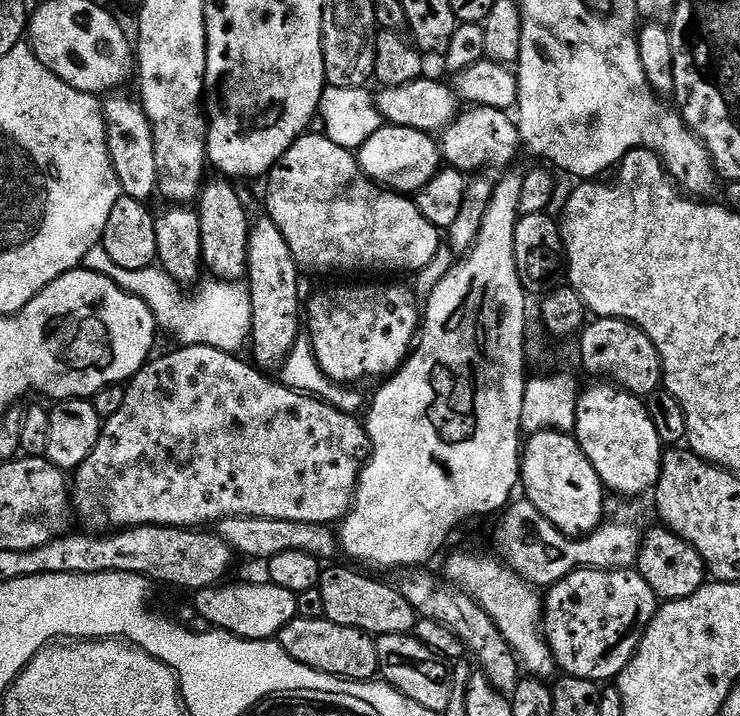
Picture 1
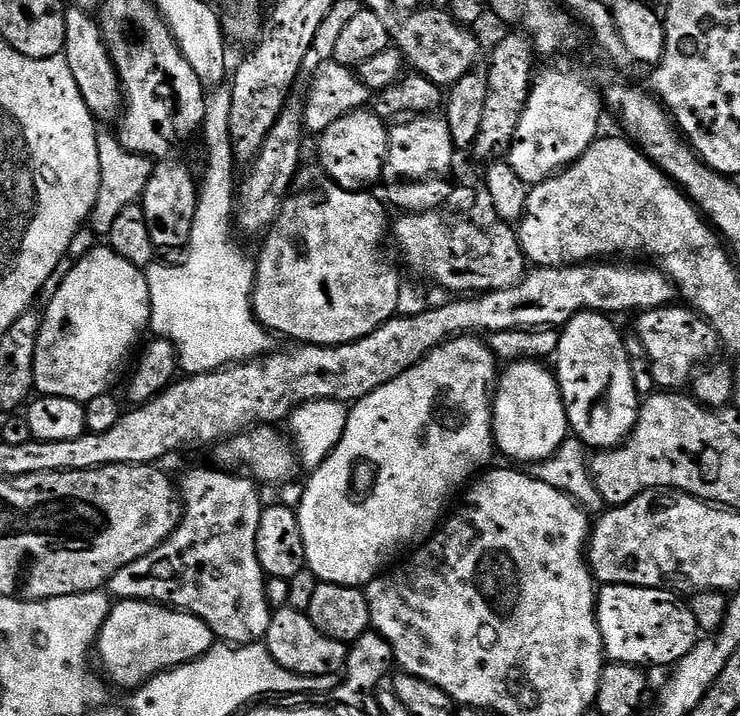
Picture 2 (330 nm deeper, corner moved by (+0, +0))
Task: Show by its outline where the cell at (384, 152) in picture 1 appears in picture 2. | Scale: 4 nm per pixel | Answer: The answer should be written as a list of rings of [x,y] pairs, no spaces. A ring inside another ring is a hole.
[[[361,110],[358,112],[347,112],[338,122],[334,122],[325,132],[319,133],[320,140],[320,160],[319,167],[328,173],[329,178],[335,184],[341,184],[343,188],[352,188],[353,186],[372,186],[372,184],[381,179],[384,175],[384,159],[388,157],[388,133],[389,125],[381,117],[377,116],[375,111]]]

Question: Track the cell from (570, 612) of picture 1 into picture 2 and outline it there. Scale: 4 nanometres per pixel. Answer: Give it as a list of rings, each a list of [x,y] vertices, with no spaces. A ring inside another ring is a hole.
[[[605,584],[596,597],[596,621],[604,642],[604,655],[618,664],[668,664],[674,666],[701,635],[691,607],[666,588],[643,588],[629,584]]]

